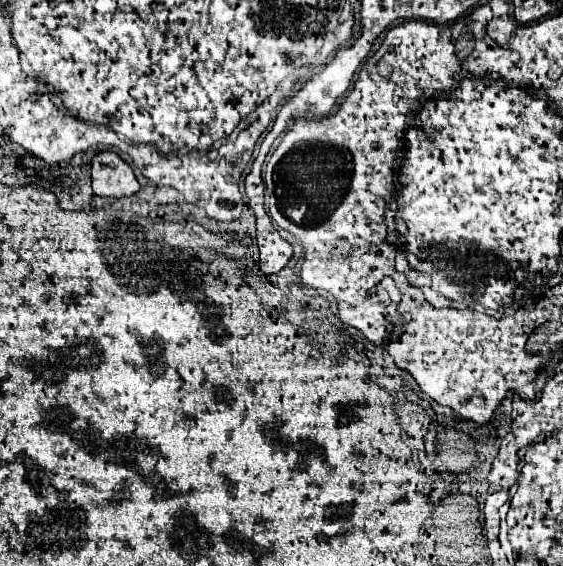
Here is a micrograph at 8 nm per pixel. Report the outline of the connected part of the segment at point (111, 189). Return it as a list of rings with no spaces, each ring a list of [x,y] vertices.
[[[99,151],[91,159],[93,193],[101,197],[131,197],[139,191],[133,169],[113,151]]]

